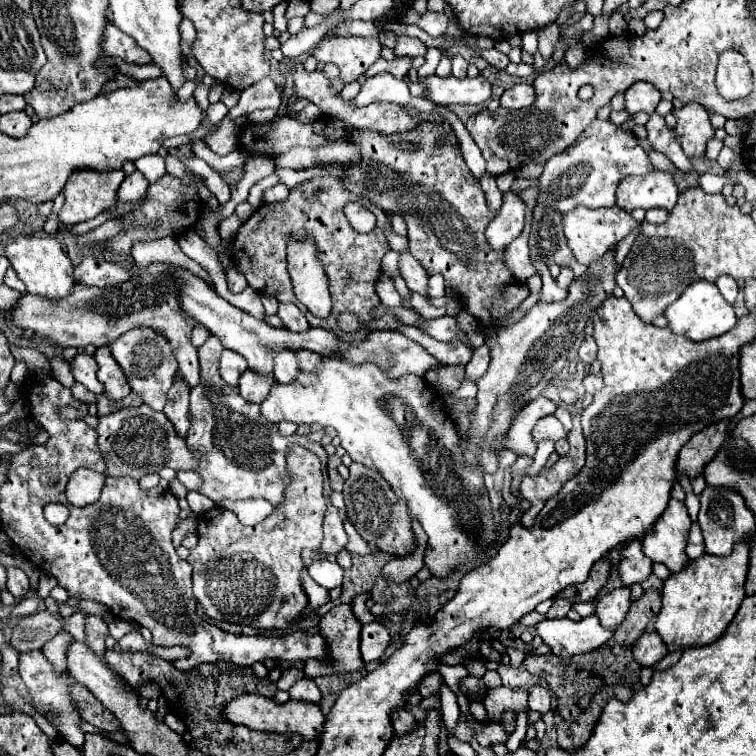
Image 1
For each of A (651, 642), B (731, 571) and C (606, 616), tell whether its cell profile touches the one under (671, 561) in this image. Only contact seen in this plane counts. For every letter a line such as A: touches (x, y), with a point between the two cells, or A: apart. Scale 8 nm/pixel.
A: apart
B: touches (682, 569)
C: apart

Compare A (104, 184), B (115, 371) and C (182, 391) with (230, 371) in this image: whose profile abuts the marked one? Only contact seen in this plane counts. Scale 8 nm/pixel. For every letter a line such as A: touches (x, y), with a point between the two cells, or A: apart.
A: apart
B: apart
C: apart

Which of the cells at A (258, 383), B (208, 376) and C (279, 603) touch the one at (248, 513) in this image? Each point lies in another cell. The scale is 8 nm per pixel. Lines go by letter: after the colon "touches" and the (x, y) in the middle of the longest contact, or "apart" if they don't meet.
A: apart
B: touches (248, 498)
C: touches (244, 523)

